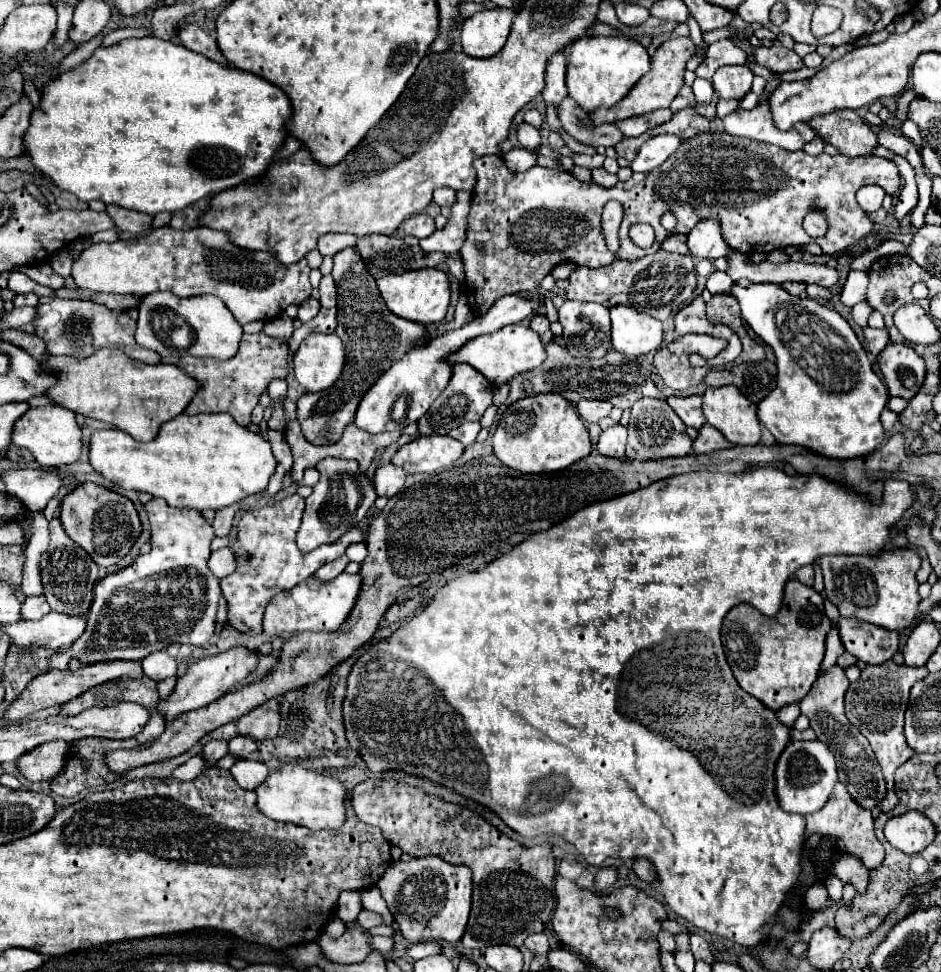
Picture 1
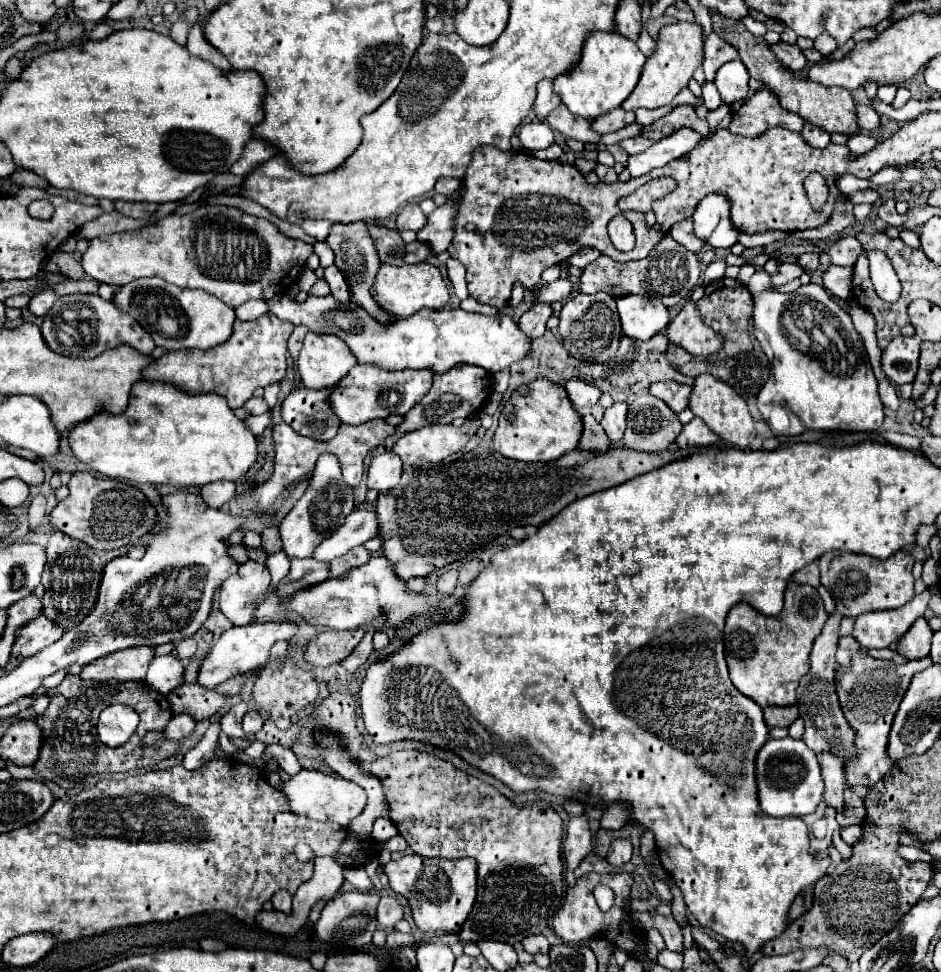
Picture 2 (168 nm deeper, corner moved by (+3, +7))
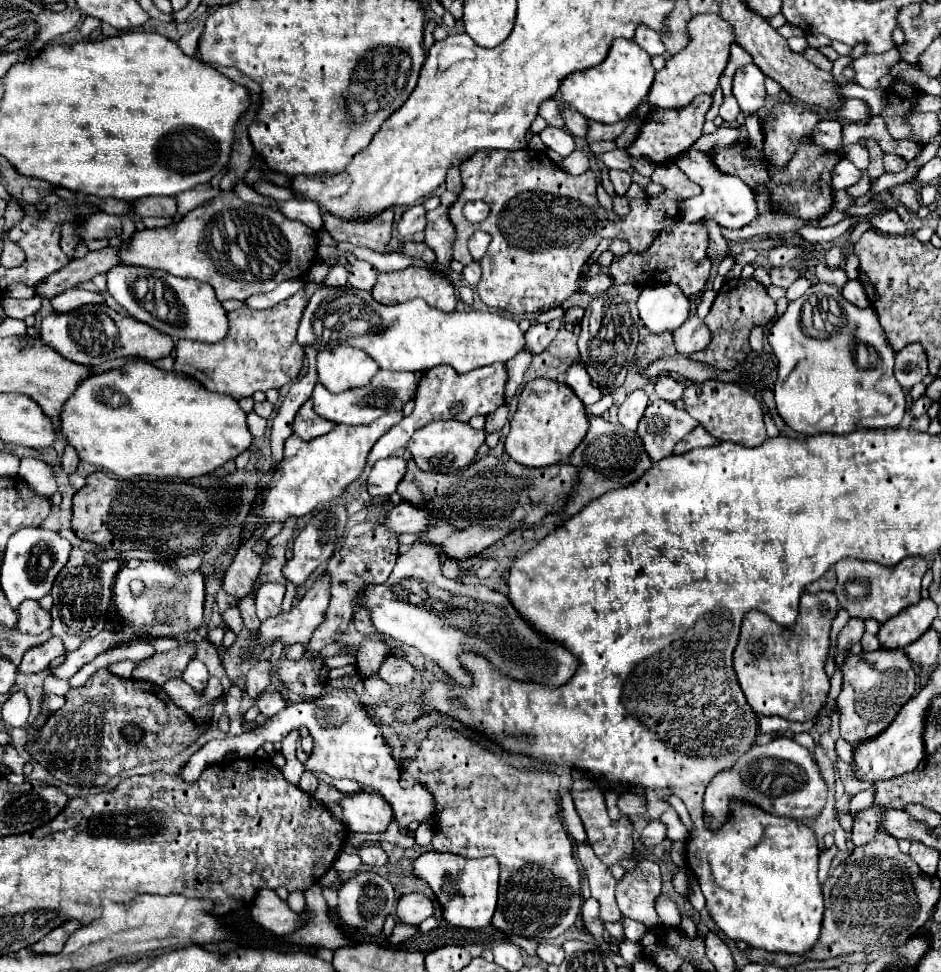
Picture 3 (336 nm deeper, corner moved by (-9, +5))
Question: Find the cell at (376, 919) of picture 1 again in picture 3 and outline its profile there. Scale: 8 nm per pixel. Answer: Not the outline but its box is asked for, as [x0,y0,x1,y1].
[396,893,434,925]

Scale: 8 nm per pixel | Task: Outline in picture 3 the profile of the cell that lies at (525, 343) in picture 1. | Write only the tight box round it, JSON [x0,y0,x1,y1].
[298,289,526,373]

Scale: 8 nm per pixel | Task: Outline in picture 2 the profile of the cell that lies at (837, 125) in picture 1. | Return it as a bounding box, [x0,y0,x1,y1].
[710,11,858,135]

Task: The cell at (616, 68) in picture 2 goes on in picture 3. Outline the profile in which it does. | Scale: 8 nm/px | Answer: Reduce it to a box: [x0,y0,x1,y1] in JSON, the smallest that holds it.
[560,39,654,123]

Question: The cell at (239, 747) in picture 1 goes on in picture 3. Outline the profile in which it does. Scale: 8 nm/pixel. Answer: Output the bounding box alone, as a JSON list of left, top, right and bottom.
[256,693,286,719]

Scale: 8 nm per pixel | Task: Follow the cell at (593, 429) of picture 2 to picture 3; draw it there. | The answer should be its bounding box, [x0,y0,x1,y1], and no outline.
[558,417,652,521]

